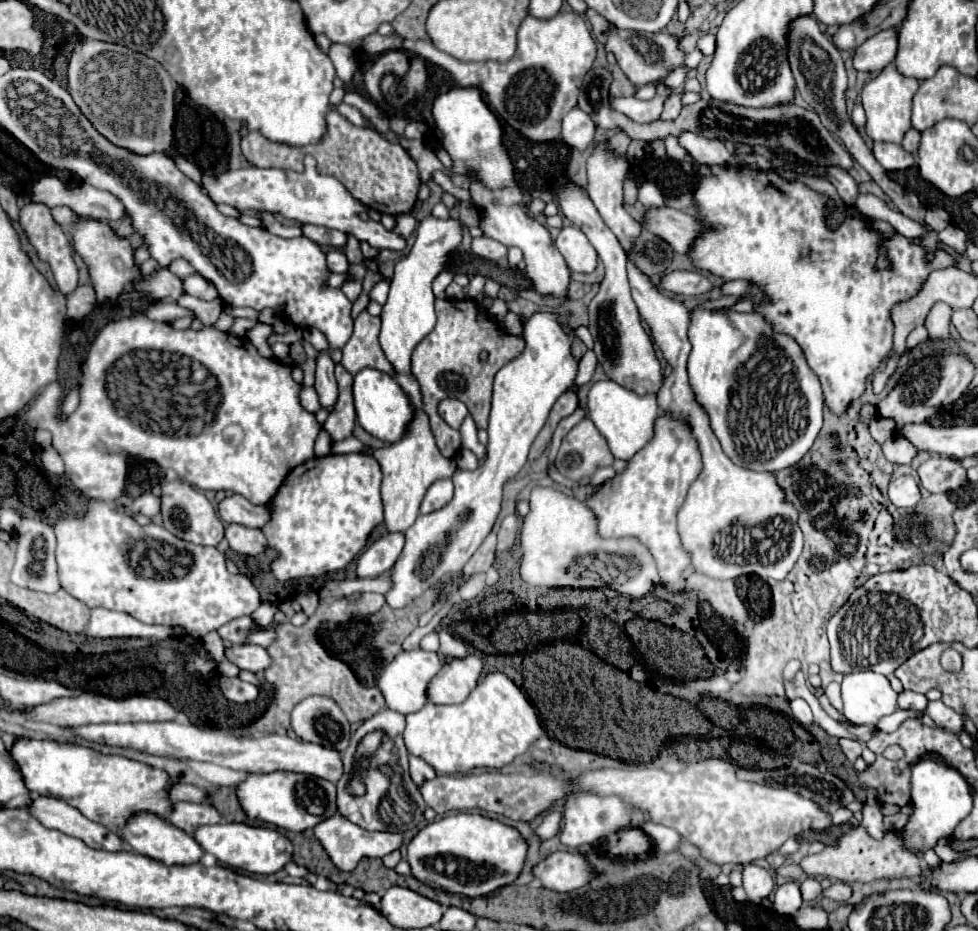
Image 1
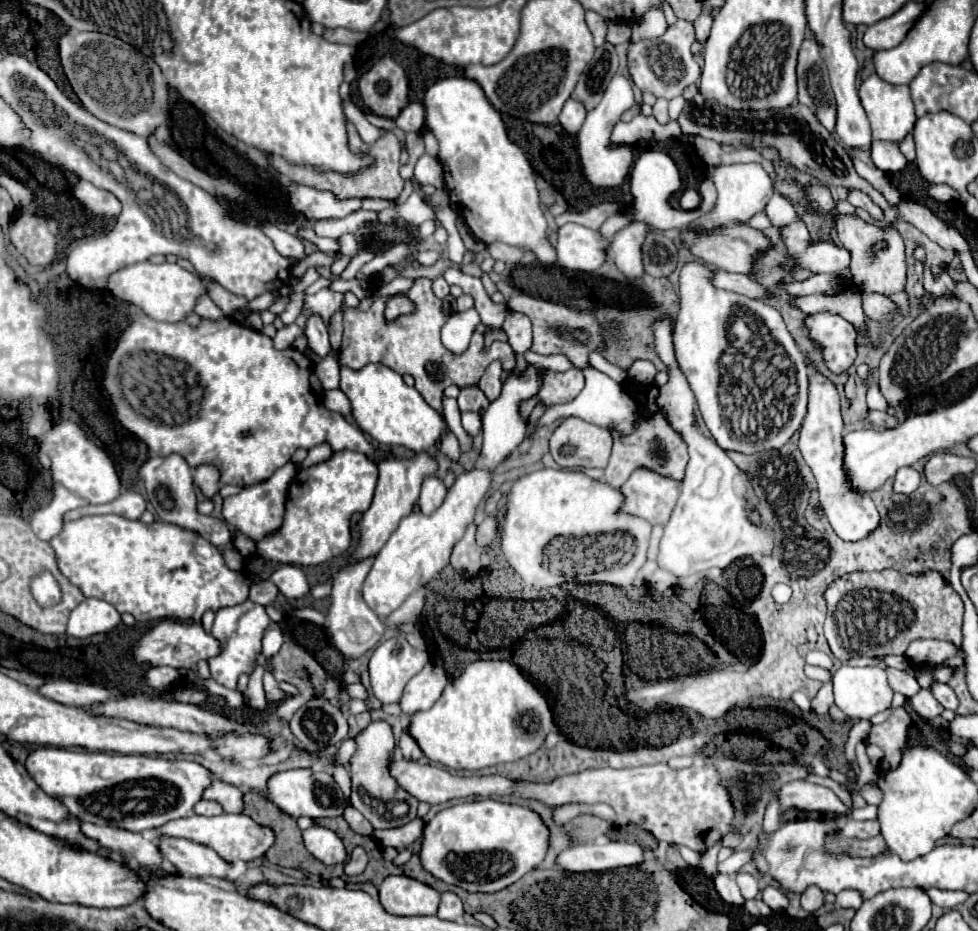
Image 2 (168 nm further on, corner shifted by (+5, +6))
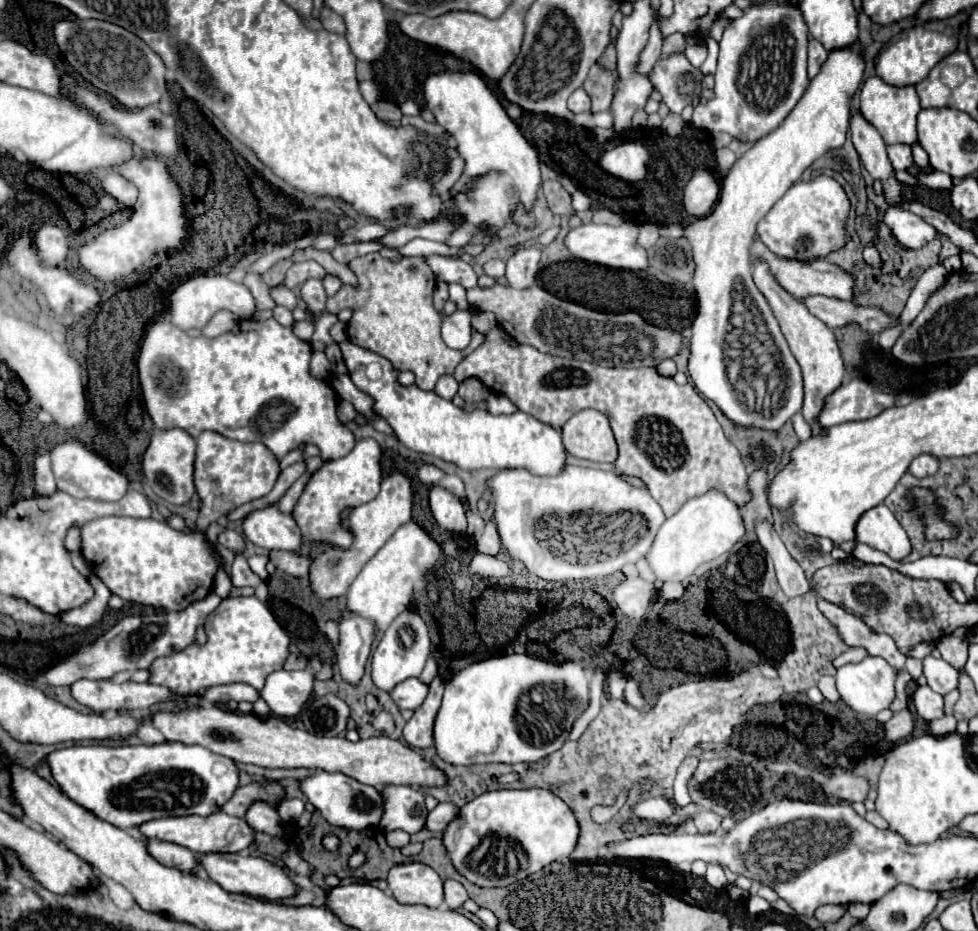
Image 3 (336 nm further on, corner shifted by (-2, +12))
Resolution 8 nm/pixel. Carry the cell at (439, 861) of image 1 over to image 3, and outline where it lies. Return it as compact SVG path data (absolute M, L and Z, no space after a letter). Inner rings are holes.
M529 788L529 790L495 790L477 796L473 802L465 804L459 810L459 816L447 826L443 840L447 852L455 868L473 884L477 886L511 886L533 872L539 872L551 862L559 862L567 858L577 848L579 838L579 822L573 816L571 808L553 792L543 788ZM485 840L485 856L479 854L479 846Z

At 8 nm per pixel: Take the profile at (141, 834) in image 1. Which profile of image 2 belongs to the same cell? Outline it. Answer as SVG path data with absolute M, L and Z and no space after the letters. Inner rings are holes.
M158 836L158 848L164 860L172 862L184 876L212 876L226 878L228 862L224 862L212 848L186 838Z

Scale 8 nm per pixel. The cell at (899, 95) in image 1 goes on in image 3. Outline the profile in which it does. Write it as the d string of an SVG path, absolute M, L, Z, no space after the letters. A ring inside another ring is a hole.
M873 76L869 80L865 80L863 88L861 88L861 116L877 128L877 132L881 134L885 144L915 144L917 142L917 130L915 130L915 122L917 122L917 114L919 114L921 106L919 106L919 98L913 86L903 86L903 88L895 88L885 84L881 78Z

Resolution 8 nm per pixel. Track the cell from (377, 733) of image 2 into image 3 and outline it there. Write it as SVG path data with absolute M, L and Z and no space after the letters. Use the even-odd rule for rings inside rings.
M387 786L383 790L385 798L385 814L381 820L381 830L405 830L409 834L417 834L425 826L427 808L421 790L415 788L399 788L399 786ZM417 808L417 816L413 816Z

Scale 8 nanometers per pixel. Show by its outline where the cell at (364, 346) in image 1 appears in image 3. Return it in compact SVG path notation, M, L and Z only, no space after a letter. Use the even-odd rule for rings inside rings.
M379 252L355 258L347 266L355 272L359 284L343 284L341 290L327 302L329 306L343 306L349 310L353 306L353 316L349 320L349 338L353 344L381 354L397 370L411 370L419 388L433 390L439 376L453 374L455 364L483 342L483 334L475 332L465 350L453 350L443 342L443 316L433 308L435 276L427 266L421 266L421 262L425 260L403 258L401 262L389 262Z

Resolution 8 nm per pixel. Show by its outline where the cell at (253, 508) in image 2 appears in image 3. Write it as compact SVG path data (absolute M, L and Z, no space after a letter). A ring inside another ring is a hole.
M277 504L259 512L251 512L243 520L243 532L253 544L267 550L297 552L303 544L297 522L293 520L293 516L281 514Z

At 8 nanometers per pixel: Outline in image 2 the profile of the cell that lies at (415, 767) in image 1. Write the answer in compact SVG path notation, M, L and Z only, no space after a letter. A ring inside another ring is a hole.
M406 730L402 732L398 746L400 746L402 756L404 756L406 760L420 760L420 758L422 758L422 750L418 748L416 740L414 740L414 738L412 738L412 736L410 736Z

